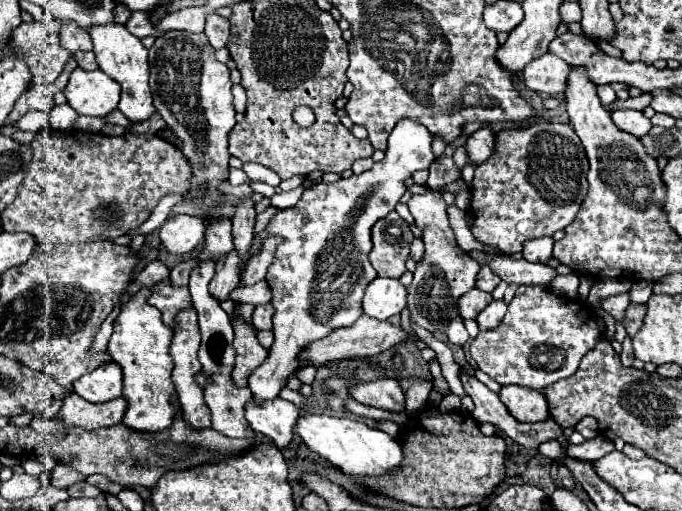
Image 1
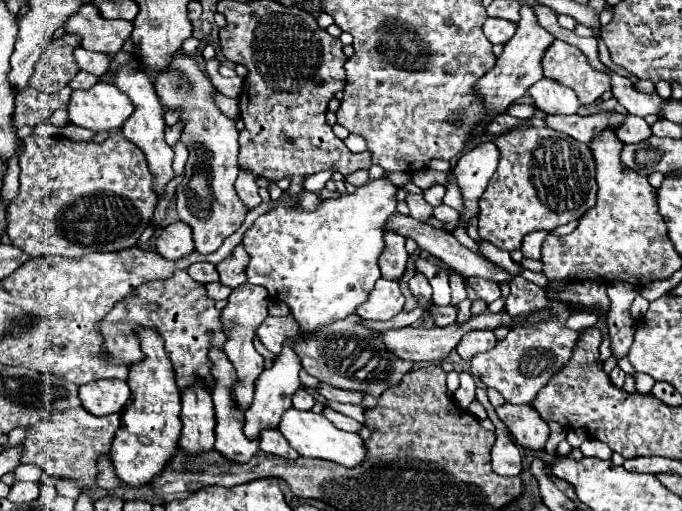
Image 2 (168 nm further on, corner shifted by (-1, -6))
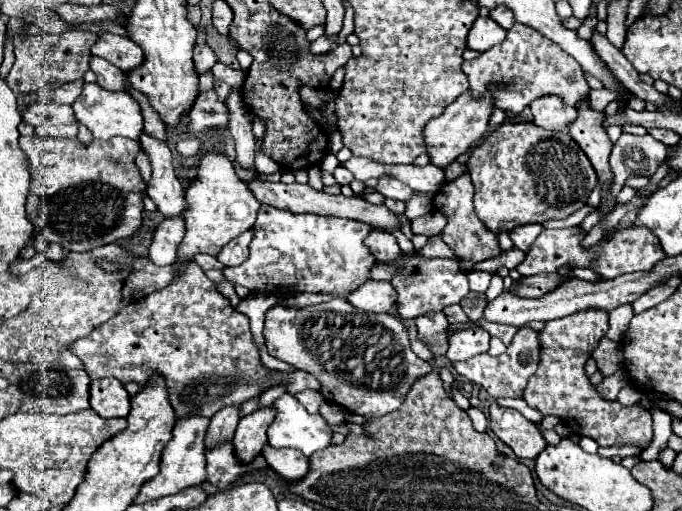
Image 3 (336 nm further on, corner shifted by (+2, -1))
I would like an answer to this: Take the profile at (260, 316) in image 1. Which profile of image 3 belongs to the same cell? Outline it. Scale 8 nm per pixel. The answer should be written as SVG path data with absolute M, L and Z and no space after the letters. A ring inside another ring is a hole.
M344 298L306 308L274 306L266 312L264 338L270 356L310 372L320 382L326 402L368 420L398 410L416 378L434 370L432 364L412 352L408 330L400 318L386 312L368 314L356 310ZM320 336L324 338L324 346L318 342ZM334 336L340 336L340 344L332 344Z

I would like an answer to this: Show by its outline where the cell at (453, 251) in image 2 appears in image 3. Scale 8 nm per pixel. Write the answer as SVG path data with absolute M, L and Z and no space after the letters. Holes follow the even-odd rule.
M258 178L248 180L246 186L248 186L248 190L252 190L252 194L254 194L254 198L258 198L258 202L274 206L274 208L280 208L280 210L288 210L288 212L294 212L294 214L312 212L312 214L322 214L322 216L352 218L352 220L360 220L360 222L372 224L376 228L400 228L400 222L398 222L396 214L390 212L384 204L374 206L374 204L364 202L358 196L352 196L352 198L348 198L344 194L332 196L332 194L326 194L326 192L316 192L310 184L298 184L298 182L284 184L284 182L270 182L270 180L258 180Z

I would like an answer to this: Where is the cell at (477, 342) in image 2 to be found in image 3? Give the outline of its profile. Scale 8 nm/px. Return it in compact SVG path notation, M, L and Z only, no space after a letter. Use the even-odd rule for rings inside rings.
M480 326L460 328L448 336L448 360L468 360L476 354L488 352L490 334Z

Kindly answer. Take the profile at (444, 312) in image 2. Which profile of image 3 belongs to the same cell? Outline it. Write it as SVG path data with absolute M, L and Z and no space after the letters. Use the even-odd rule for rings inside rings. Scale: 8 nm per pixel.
M430 312L416 318L416 328L418 328L418 340L424 342L436 358L446 354L448 320L444 312Z

